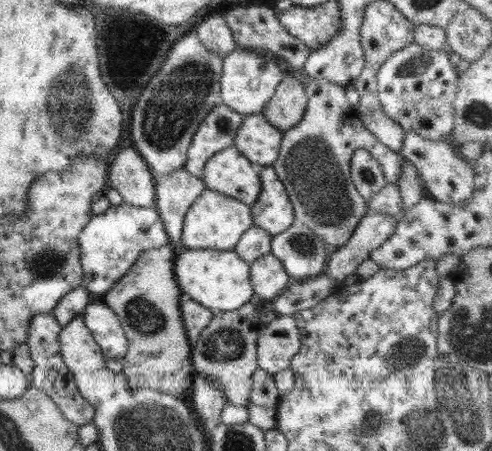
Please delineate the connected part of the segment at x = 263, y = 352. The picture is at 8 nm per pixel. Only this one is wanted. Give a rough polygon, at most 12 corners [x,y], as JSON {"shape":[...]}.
{"shape":[[291,316],[263,326],[258,366],[274,374],[289,368],[302,346]]}

